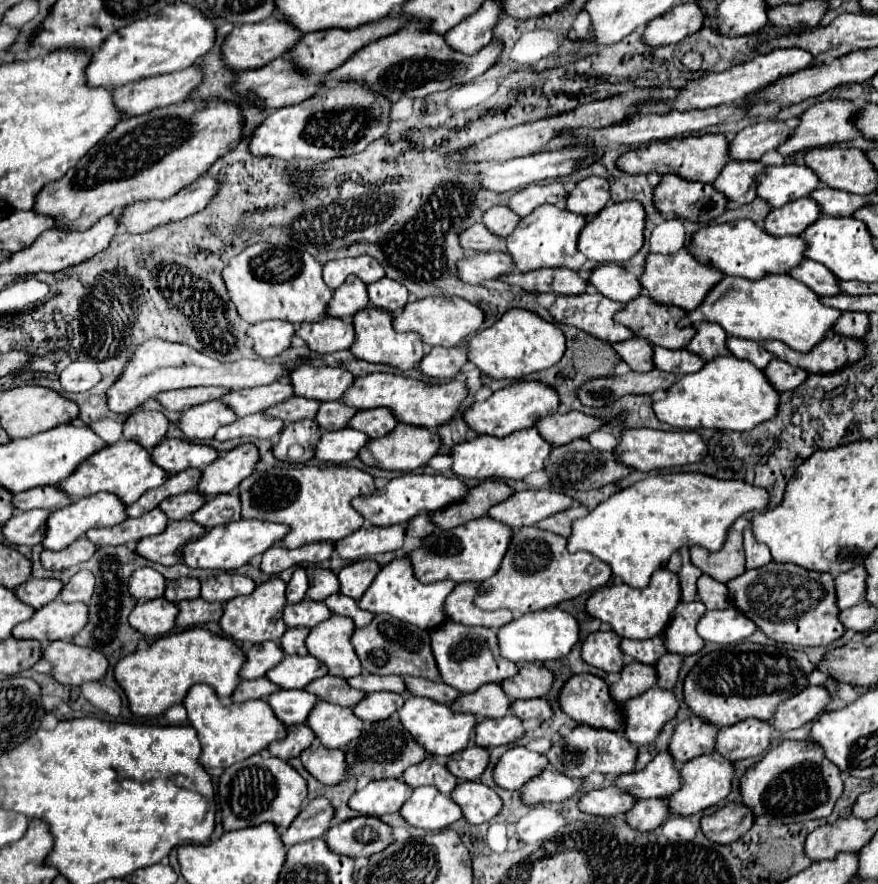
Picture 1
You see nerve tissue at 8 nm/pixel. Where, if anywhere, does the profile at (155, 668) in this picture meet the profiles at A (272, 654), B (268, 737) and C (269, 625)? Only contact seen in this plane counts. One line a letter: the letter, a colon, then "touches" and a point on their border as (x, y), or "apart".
A: touches (242, 666)
B: touches (205, 684)
C: touches (234, 640)

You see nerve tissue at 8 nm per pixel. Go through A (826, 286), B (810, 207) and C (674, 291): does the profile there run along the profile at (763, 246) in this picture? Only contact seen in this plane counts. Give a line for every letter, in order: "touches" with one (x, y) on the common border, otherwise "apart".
A: touches (796, 266)
B: touches (779, 235)
C: touches (705, 262)

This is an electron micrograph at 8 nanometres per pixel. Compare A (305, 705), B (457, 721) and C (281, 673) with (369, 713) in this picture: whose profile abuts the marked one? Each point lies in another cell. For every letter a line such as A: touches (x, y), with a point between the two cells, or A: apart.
A: apart
B: touches (402, 706)
C: apart

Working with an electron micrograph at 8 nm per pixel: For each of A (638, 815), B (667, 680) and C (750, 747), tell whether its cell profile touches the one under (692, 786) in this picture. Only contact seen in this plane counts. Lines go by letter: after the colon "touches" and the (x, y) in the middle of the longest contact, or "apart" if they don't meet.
A: touches (669, 805)
B: apart
C: touches (724, 756)

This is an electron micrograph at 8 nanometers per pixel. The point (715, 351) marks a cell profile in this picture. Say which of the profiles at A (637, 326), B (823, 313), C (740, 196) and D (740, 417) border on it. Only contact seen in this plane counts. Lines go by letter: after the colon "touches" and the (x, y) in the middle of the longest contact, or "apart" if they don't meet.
A: touches (693, 336)
B: touches (717, 324)
C: apart
D: touches (718, 357)

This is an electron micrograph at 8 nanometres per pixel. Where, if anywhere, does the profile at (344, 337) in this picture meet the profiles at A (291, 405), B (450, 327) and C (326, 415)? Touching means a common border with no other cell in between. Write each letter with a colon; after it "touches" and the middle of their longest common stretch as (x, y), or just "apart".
A: apart
B: apart
C: apart

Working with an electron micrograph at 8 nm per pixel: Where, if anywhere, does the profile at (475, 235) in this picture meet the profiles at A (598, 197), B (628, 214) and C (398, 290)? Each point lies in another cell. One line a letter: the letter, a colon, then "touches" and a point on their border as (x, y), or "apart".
A: apart
B: apart
C: apart

